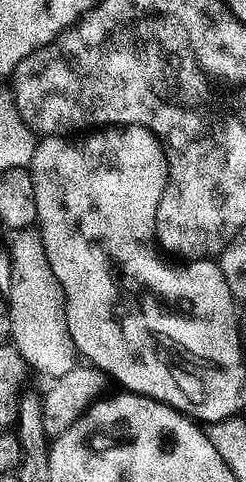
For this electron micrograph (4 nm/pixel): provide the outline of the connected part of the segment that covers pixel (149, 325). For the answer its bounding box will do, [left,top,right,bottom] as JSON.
[31,124,195,409]

